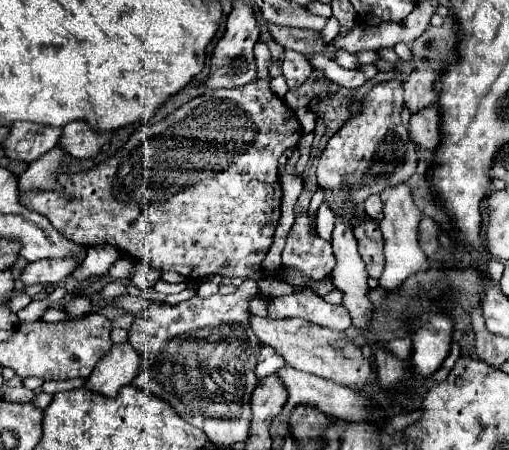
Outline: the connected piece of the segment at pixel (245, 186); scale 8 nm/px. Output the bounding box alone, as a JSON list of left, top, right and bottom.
[20,43,302,281]

